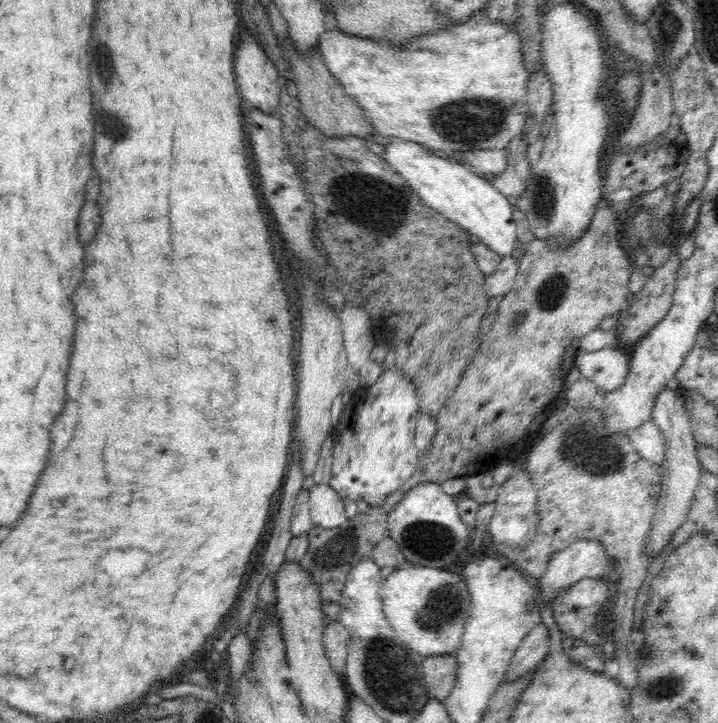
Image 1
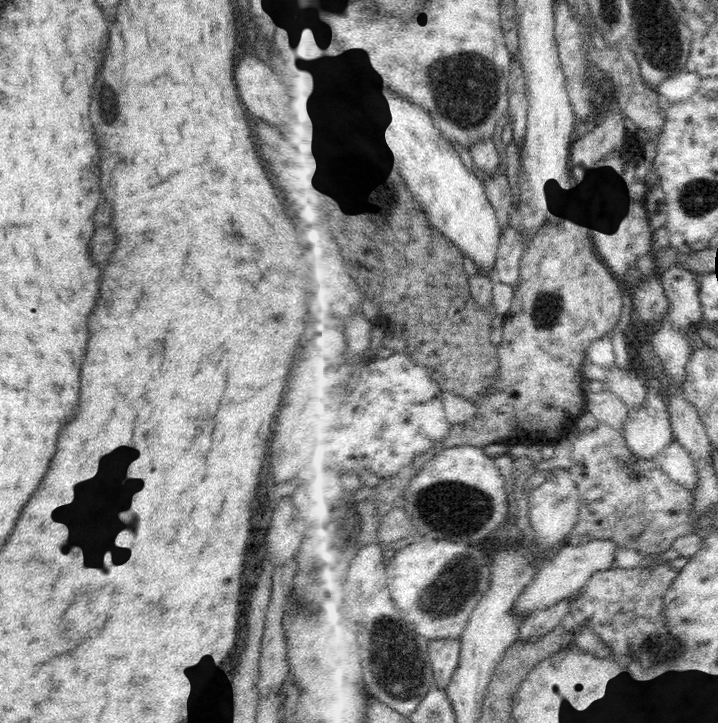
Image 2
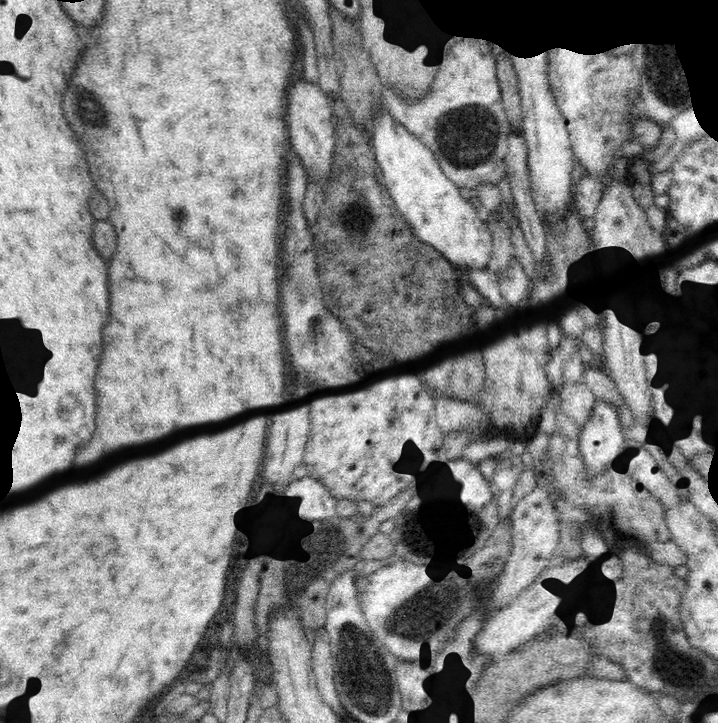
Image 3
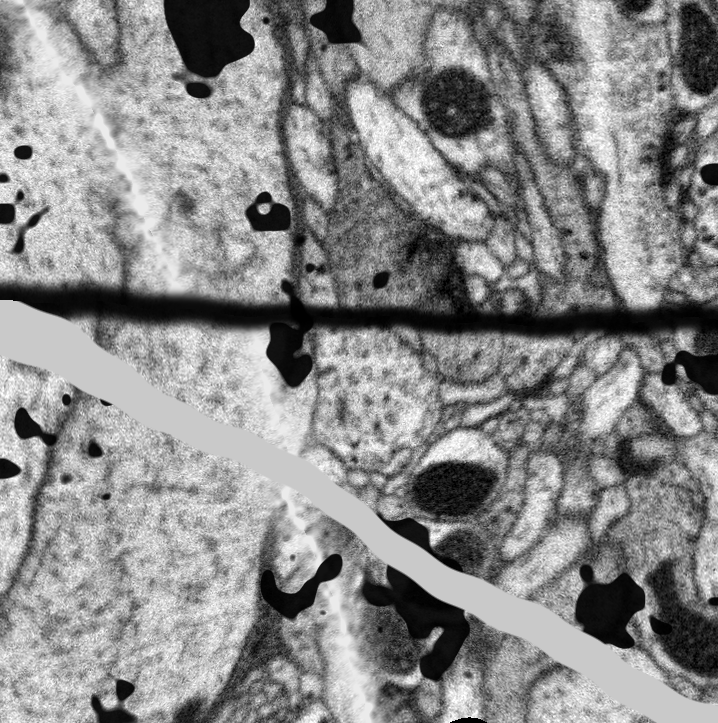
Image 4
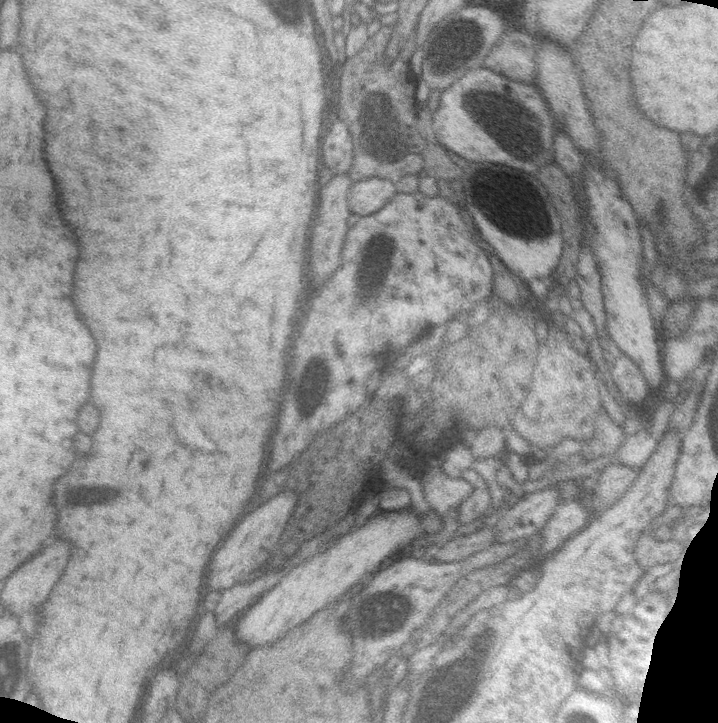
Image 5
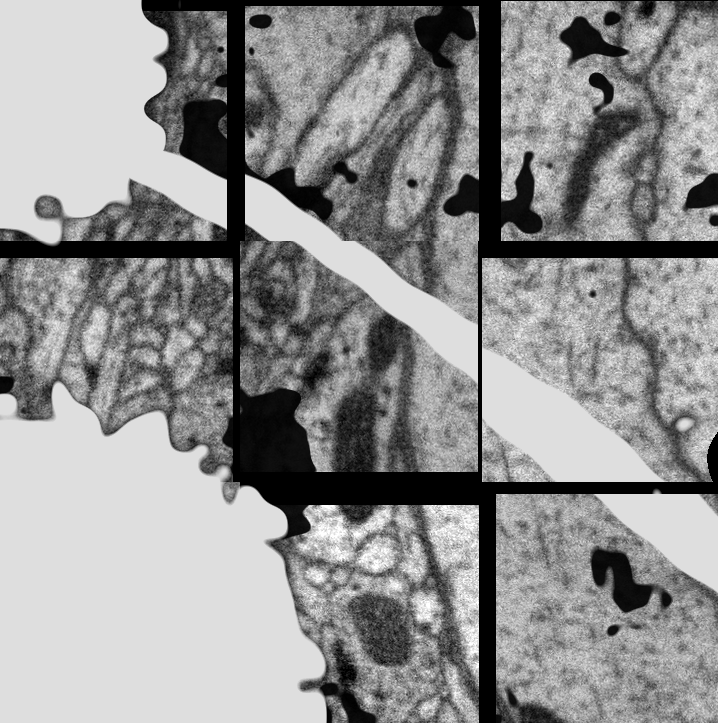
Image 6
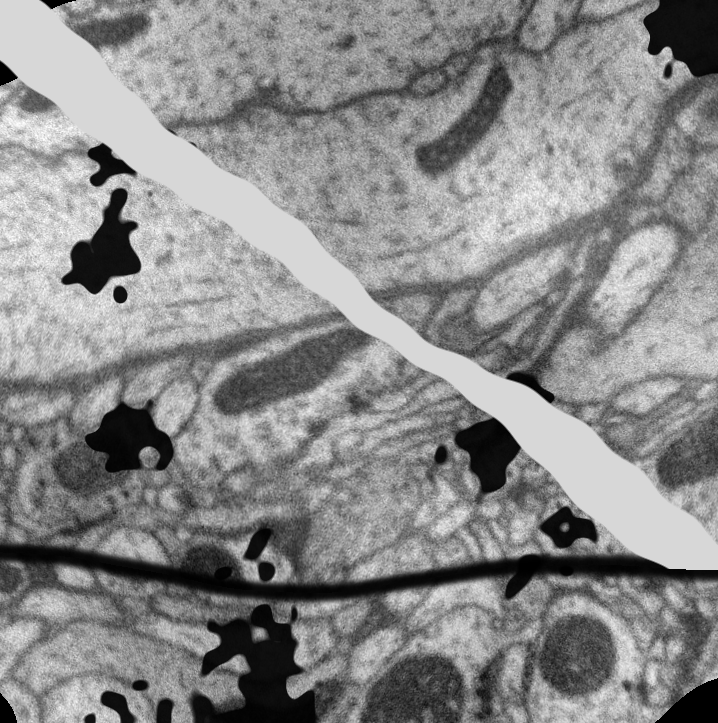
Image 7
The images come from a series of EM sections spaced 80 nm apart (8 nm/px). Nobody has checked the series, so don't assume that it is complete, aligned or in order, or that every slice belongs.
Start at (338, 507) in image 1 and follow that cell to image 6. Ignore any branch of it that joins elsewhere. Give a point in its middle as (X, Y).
(379, 554)

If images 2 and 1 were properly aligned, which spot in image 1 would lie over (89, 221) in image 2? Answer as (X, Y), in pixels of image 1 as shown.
(83, 191)

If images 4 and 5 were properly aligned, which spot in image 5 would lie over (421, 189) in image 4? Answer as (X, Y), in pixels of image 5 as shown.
(364, 540)

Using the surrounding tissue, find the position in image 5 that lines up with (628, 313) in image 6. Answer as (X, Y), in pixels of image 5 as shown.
(97, 340)

